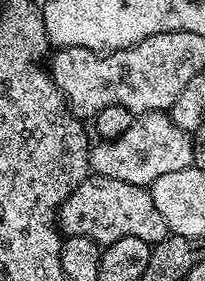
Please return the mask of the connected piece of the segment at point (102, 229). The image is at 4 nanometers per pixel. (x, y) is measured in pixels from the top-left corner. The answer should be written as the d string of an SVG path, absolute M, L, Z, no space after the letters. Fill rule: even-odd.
M90 174L72 191L59 208L59 227L66 236L87 237L100 243L114 243L119 237L139 237L150 245L163 241L171 233L163 213L155 209L153 192L149 187L115 181L115 177Z

